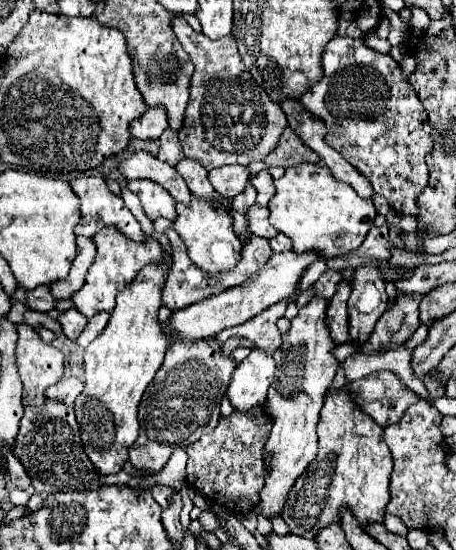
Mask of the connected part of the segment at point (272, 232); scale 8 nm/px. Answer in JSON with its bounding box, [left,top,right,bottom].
[247,205,277,239]

